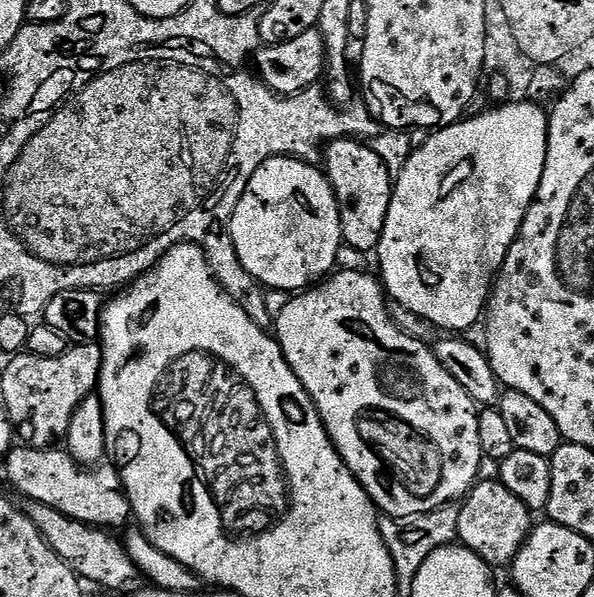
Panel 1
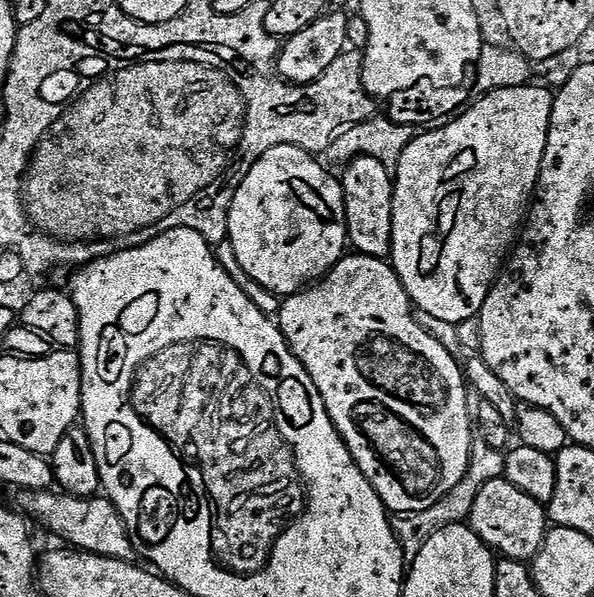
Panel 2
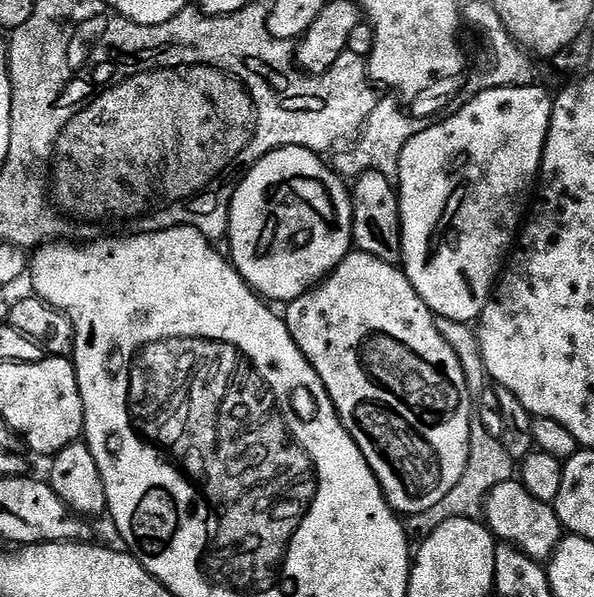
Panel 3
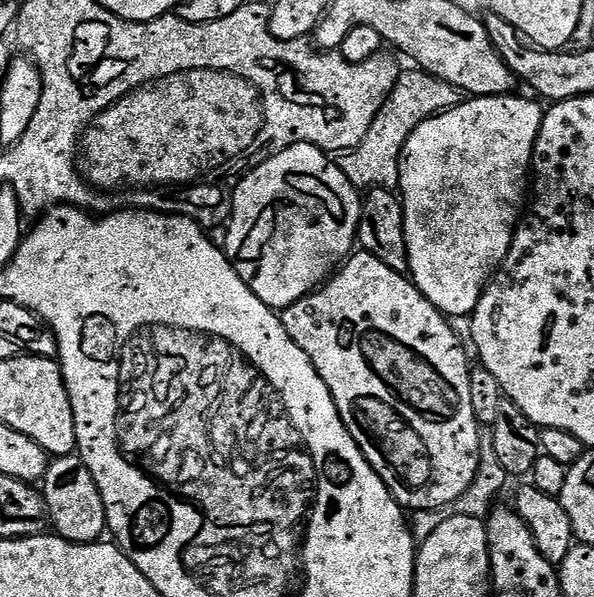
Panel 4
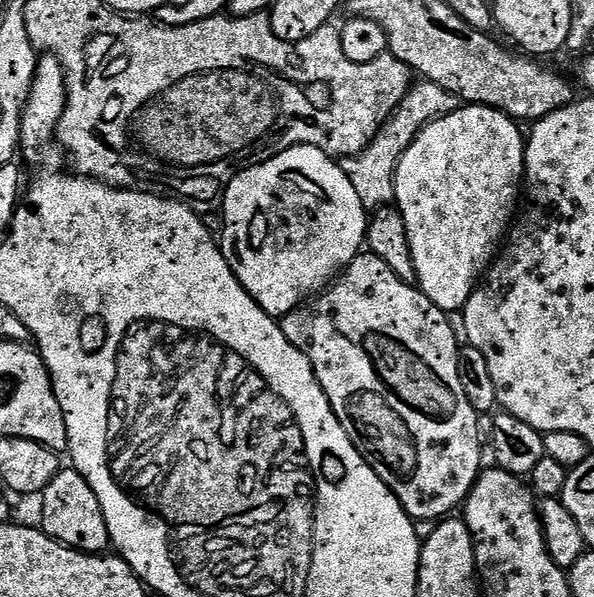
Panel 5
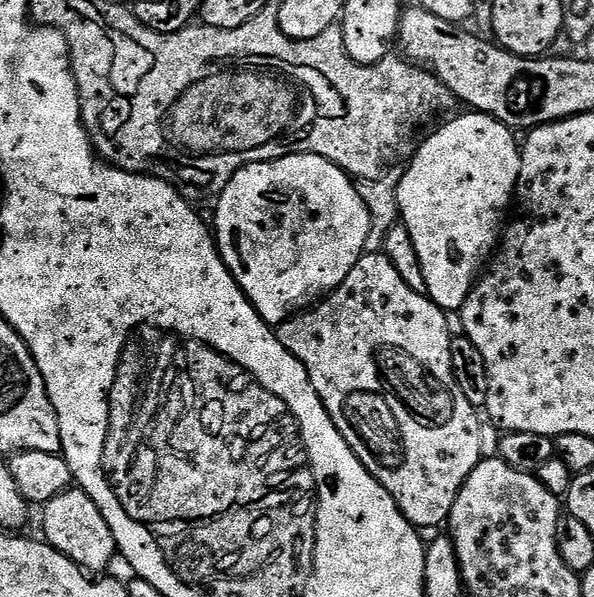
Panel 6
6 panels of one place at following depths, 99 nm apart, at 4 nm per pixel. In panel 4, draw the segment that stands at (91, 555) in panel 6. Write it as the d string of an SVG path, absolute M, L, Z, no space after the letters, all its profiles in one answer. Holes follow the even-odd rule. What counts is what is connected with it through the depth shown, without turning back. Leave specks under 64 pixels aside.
M79 455L58 456L49 463L42 481L42 495L44 504L48 507L48 518L55 535L75 544L94 544L103 537L100 535L105 535L108 527L106 506L102 502L102 494L94 482L90 470L86 467L84 461L80 459Z

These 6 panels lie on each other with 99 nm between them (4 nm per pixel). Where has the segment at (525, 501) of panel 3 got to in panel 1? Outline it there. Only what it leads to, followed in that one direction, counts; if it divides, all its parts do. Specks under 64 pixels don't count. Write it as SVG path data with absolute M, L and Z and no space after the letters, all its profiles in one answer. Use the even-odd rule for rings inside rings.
M499 479L480 480L473 484L467 496L463 497L459 510L459 543L478 554L478 558L485 560L489 566L511 565L512 559L534 526L533 513L521 500L514 498L514 494L510 494Z

